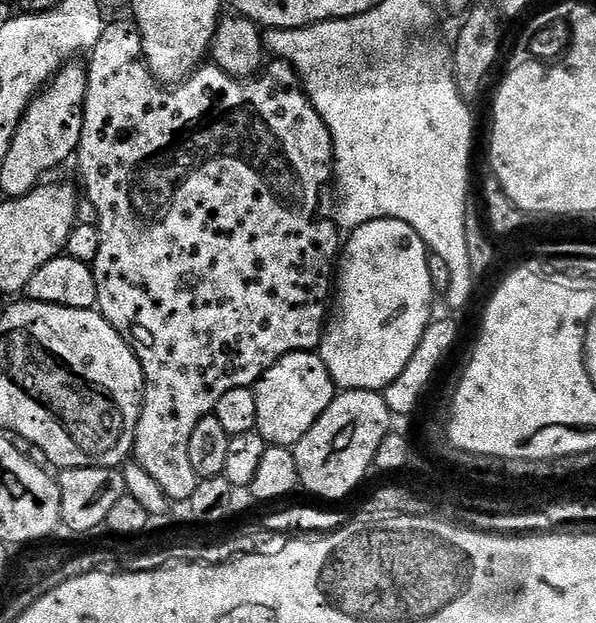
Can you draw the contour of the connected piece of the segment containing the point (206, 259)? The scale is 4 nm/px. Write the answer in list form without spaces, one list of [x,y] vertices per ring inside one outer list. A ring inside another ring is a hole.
[[[109,21],[98,44],[94,44],[87,55],[88,87],[82,136],[74,163],[84,181],[83,193],[90,204],[98,208],[100,243],[98,256],[90,264],[96,285],[96,306],[100,315],[124,337],[126,344],[130,344],[144,373],[144,399],[132,445],[134,461],[142,464],[143,470],[162,488],[162,492],[166,492],[169,503],[187,504],[201,480],[190,465],[190,435],[194,433],[198,420],[213,413],[218,400],[222,400],[226,392],[243,386],[255,387],[257,380],[271,366],[278,364],[282,356],[299,350],[315,351],[324,335],[326,319],[330,314],[330,299],[334,294],[334,271],[342,250],[341,231],[329,215],[327,218],[320,211],[324,189],[330,186],[334,178],[332,141],[322,116],[318,116],[300,77],[296,75],[296,69],[289,62],[269,61],[259,76],[247,80],[231,78],[215,64],[204,64],[191,78],[169,88],[153,76],[144,59],[142,36],[135,21],[127,21]]]

